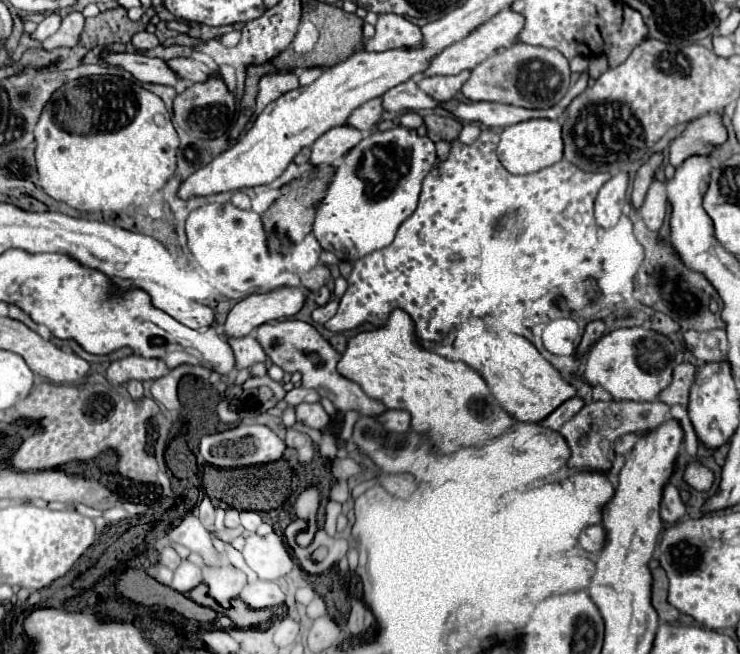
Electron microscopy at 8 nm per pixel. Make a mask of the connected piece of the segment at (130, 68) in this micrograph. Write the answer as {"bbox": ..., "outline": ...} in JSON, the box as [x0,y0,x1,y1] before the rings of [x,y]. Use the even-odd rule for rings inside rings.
{"bbox":[100,48,176,86],"outline":[[[110,48],[100,50],[100,58],[106,64],[120,66],[122,70],[130,72],[138,82],[152,82],[152,84],[166,84],[174,86],[176,84],[176,74],[166,66],[164,60],[160,58],[150,58],[140,52],[114,52]]]}

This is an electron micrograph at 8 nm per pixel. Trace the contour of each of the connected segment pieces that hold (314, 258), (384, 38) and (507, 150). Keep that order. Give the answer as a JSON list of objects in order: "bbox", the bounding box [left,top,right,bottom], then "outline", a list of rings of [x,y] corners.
[{"bbox":[292,234,320,274],"outline":[[[308,234],[296,248],[294,248],[294,254],[292,254],[292,270],[296,274],[304,274],[308,270],[312,270],[318,260],[320,260],[320,244],[318,240],[314,238],[314,234]]]},{"bbox":[366,13,422,52],"outline":[[[394,13],[380,14],[374,38],[366,40],[368,52],[384,52],[388,48],[418,48],[422,40],[420,28]]]},{"bbox":[496,118,564,174],"outline":[[[532,118],[532,120],[506,126],[500,134],[500,144],[496,150],[502,166],[512,174],[530,174],[560,162],[564,152],[560,128],[562,126],[558,120],[548,120],[548,118]]]}]

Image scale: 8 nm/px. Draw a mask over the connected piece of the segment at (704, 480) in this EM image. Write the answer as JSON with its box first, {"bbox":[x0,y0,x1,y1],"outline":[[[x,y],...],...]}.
{"bbox":[684,462,714,490],"outline":[[[698,462],[688,464],[688,468],[686,468],[686,472],[684,472],[684,478],[686,478],[686,482],[688,482],[692,488],[696,488],[696,490],[710,490],[710,486],[712,486],[712,482],[714,482],[712,472],[710,472],[708,468],[704,468],[702,464],[698,464]]]}

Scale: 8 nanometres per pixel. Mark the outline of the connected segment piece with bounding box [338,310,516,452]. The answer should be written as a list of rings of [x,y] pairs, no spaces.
[[[396,310],[396,312],[392,312],[392,316],[388,318],[388,324],[384,328],[378,328],[372,332],[362,332],[362,334],[350,338],[346,352],[342,354],[342,360],[338,362],[338,372],[344,378],[360,384],[362,390],[368,394],[368,398],[382,402],[386,408],[408,410],[412,416],[410,428],[418,434],[432,436],[430,440],[440,452],[454,452],[456,448],[462,448],[468,444],[470,446],[480,444],[488,438],[504,434],[504,430],[508,430],[516,422],[496,402],[496,398],[488,390],[484,378],[476,370],[472,370],[464,362],[452,362],[442,356],[436,356],[434,352],[422,350],[420,346],[416,346],[414,340],[416,338],[414,338],[414,328],[412,328],[412,318],[406,312]]]

